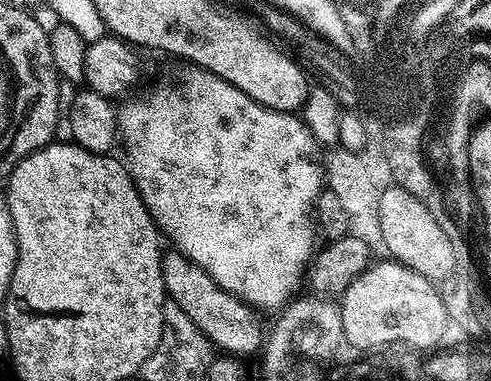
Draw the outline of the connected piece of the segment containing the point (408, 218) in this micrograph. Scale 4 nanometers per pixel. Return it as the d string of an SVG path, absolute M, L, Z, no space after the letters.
M400 186L384 187L380 193L379 215L382 236L394 262L405 265L413 269L413 273L421 273L421 277L432 281L442 281L449 277L449 273L453 273L453 242L449 241L448 234L437 225L436 218L429 213L424 200Z

